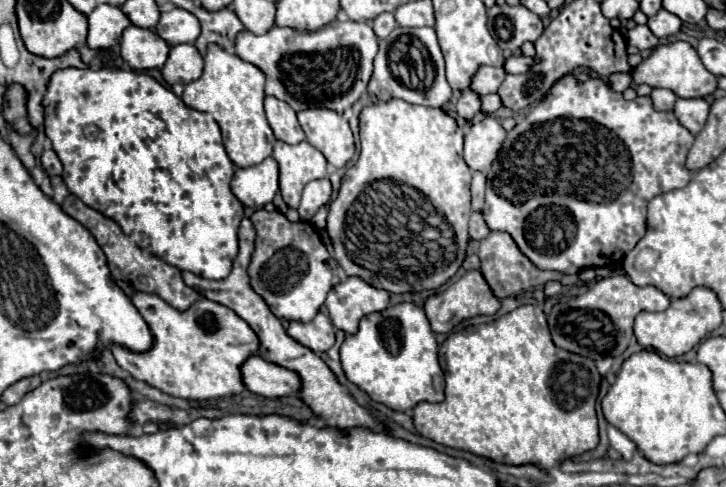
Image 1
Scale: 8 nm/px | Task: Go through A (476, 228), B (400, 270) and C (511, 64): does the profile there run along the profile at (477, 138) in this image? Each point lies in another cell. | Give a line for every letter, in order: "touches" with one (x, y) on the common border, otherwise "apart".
A: apart
B: touches (462, 154)
C: apart

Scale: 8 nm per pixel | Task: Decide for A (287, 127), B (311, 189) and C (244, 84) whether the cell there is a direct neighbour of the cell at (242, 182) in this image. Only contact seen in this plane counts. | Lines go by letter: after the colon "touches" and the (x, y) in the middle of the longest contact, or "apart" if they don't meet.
A: apart
B: apart
C: touches (255, 164)

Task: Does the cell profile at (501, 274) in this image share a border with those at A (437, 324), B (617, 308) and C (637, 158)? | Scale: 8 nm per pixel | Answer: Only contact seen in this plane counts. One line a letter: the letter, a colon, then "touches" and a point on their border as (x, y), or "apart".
A: touches (488, 285)
B: apart
C: touches (524, 253)

